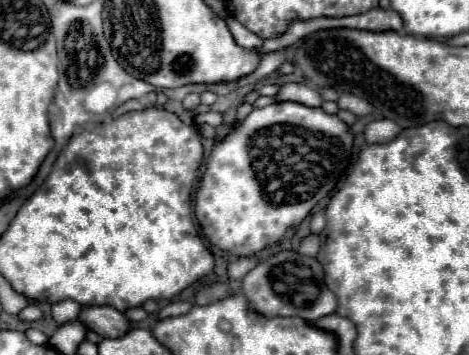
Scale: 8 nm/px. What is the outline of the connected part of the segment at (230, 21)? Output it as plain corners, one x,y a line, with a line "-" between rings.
233,16
227,18
227,26
229,26
229,30
231,30
231,34
233,34
233,38
235,38
235,42
237,42
239,46
249,48
249,50
263,46
263,38
259,38
259,36
253,34
253,32
249,32
249,30
247,30
245,26
241,26

